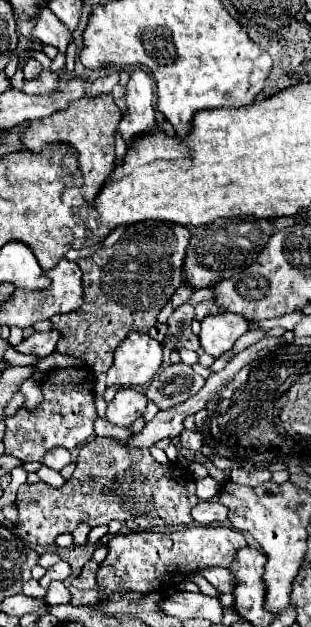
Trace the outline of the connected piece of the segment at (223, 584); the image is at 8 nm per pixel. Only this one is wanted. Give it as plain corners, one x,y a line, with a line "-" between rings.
205,568
205,572
199,572
205,576
219,592
233,592
235,588
235,576
229,568

